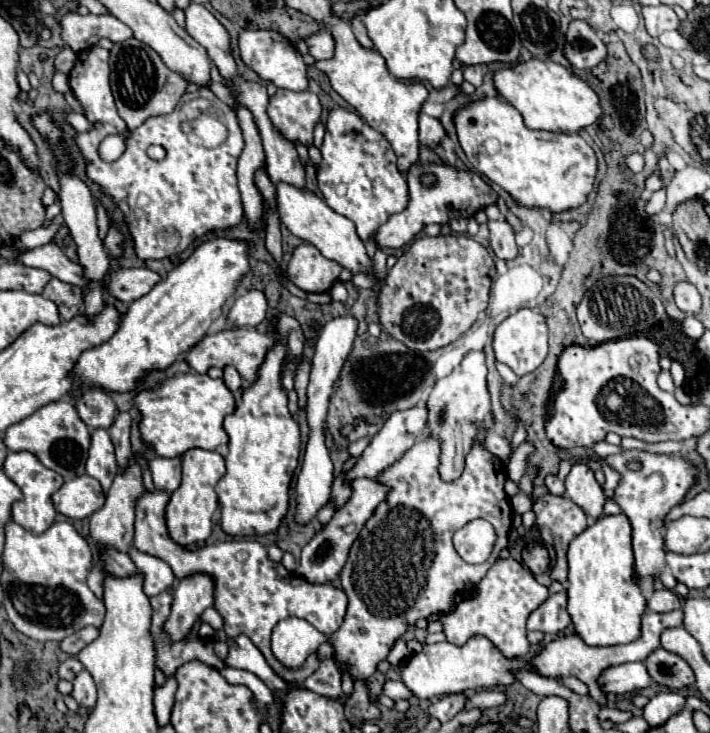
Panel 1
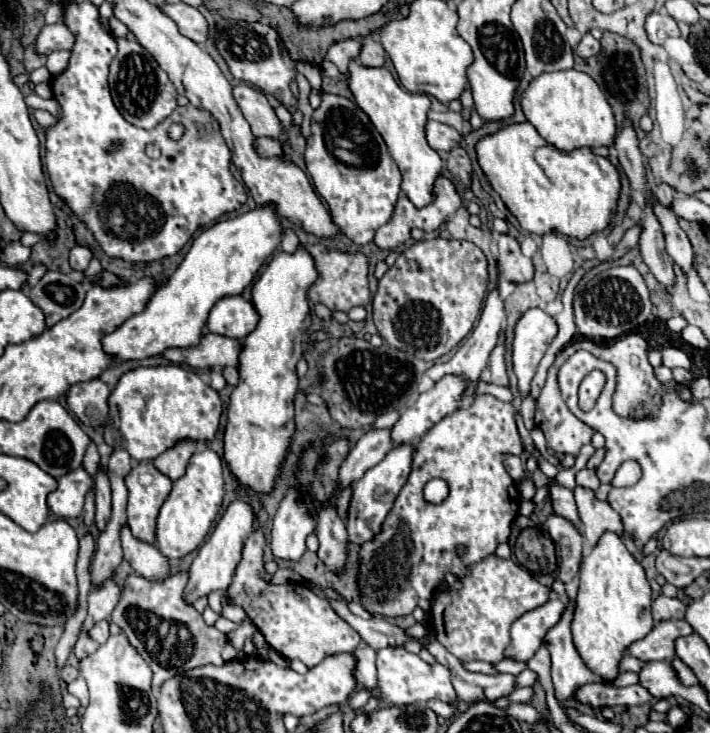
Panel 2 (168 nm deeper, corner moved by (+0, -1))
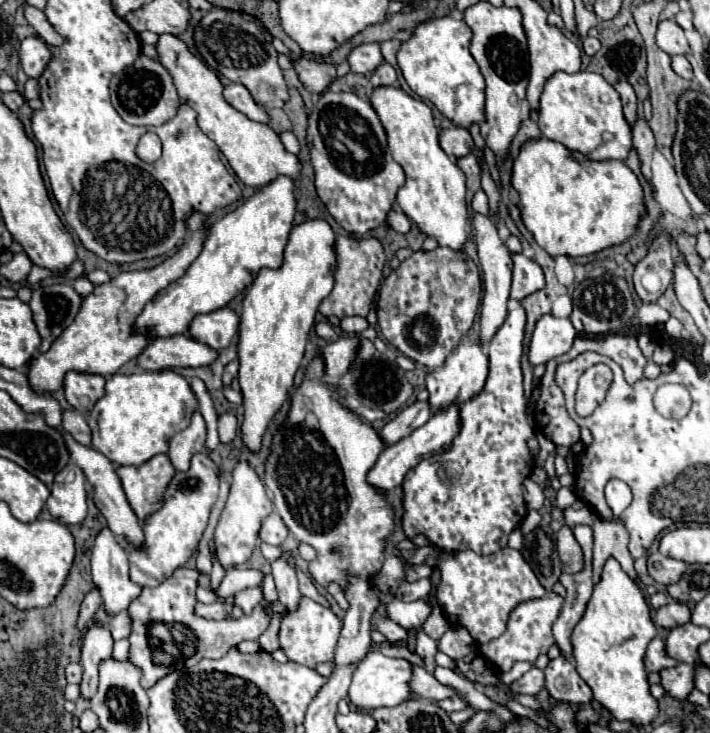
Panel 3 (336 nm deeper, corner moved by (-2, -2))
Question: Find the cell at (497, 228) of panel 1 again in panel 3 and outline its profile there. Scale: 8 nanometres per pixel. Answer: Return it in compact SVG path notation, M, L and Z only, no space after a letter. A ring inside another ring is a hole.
M511 254L513 258L513 284L511 284L511 298L521 300L527 294L533 294L535 290L541 290L545 286L545 278L543 278L543 270L541 266L519 254Z

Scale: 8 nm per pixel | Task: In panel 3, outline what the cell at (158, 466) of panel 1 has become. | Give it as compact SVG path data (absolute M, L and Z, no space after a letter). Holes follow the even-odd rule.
M195 412L191 418L191 424L171 438L167 458L175 470L187 472L191 456L201 452L203 446L205 446L205 422L201 414Z

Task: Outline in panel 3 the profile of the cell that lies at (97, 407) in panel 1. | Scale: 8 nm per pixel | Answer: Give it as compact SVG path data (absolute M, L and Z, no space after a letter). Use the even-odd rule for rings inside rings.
M69 372L65 376L65 398L81 414L89 414L105 394L105 378L97 374Z

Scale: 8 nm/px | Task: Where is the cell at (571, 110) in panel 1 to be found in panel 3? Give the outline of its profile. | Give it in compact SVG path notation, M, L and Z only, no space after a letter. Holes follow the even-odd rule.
M555 72L541 94L537 124L545 138L565 144L591 160L625 160L631 146L631 128L623 116L619 94L601 74Z

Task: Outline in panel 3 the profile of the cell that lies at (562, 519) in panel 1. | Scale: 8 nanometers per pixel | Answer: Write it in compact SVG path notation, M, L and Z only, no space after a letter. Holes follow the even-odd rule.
M563 526L557 534L557 552L563 562L563 570L567 574L575 574L583 568L583 552L577 540L573 538L573 532L569 526Z

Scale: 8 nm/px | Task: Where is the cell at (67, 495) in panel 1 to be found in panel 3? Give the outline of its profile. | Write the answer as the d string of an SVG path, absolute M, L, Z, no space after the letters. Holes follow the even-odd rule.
M69 462L51 486L51 496L47 498L47 510L61 524L79 524L87 514L87 492L85 474L75 462Z

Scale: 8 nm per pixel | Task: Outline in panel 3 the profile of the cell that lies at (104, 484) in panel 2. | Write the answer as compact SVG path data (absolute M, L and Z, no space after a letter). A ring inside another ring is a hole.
M109 526L101 528L101 532L95 538L95 546L93 546L93 554L91 554L91 568L93 568L93 582L103 596L103 604L105 604L107 612L111 612L111 614L123 612L129 606L129 602L139 596L141 586L137 586L129 578L129 554L127 554L125 546L109 530Z

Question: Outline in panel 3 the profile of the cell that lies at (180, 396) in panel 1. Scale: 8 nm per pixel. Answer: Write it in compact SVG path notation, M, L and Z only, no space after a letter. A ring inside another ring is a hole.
M159 370L159 372L135 372L135 374L115 374L107 386L105 396L97 400L93 414L99 414L97 426L93 428L93 448L105 454L111 462L121 466L141 466L149 458L167 452L169 440L183 428L189 426L189 420L197 408L197 398L189 386L189 382L173 372L173 370Z

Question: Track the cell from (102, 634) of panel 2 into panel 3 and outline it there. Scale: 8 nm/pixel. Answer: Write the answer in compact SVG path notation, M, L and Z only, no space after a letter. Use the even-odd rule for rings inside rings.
M119 612L117 616L113 616L113 620L109 622L109 632L111 632L113 640L121 640L121 638L127 638L127 634L129 634L127 612Z

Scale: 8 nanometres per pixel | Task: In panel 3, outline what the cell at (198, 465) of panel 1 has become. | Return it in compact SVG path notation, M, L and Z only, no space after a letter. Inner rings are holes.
M199 452L191 458L187 472L177 472L165 492L165 504L143 522L147 550L137 550L127 544L131 580L139 586L157 586L165 582L177 568L181 568L189 556L197 550L197 544L209 522L209 512L219 494L219 466L209 454Z

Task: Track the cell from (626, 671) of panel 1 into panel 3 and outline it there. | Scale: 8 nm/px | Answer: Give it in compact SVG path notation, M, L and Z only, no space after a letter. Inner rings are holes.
M677 664L673 668L661 670L661 686L663 690L677 700L685 700L693 690L691 682L691 664Z

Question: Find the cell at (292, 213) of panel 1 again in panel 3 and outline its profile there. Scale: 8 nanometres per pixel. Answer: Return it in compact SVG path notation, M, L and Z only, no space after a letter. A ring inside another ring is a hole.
M159 34L157 42L157 58L167 68L167 72L173 78L173 84L181 98L197 112L197 124L199 128L219 146L219 150L229 160L231 168L239 176L239 180L247 186L261 188L273 182L277 176L289 176L295 184L301 182L301 162L295 154L289 154L277 132L269 128L267 124L259 124L249 120L245 114L235 110L225 98L223 98L223 84L219 76L199 58L195 56L189 46L173 36L173 34Z

